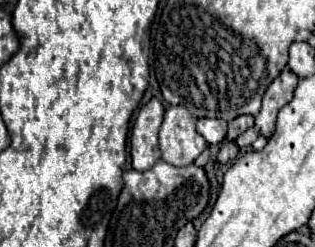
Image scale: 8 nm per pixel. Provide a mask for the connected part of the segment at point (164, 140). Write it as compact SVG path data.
M168 106L158 135L162 160L182 168L192 164L206 146L206 140L196 132L196 118L184 106Z

